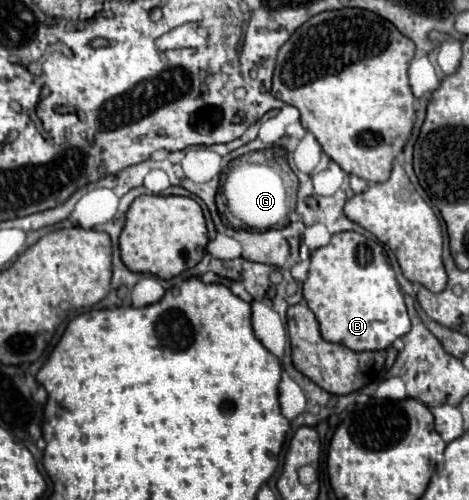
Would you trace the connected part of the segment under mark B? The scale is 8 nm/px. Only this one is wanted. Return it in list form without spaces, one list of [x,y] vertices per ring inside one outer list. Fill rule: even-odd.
[[[358,232],[334,234],[330,244],[318,248],[310,258],[310,272],[304,282],[304,300],[316,314],[320,322],[320,332],[324,340],[344,344],[354,352],[364,350],[386,350],[396,338],[404,336],[410,328],[410,318],[406,312],[402,290],[396,282],[396,274],[388,264],[384,246],[376,238],[366,238]]]

